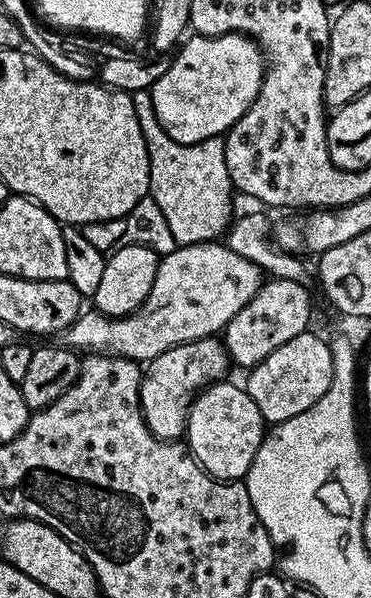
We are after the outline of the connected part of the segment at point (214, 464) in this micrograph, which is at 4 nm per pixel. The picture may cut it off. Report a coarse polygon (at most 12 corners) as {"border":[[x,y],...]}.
{"border":[[225,379],[188,411],[186,444],[217,481],[239,481],[266,422]]}

